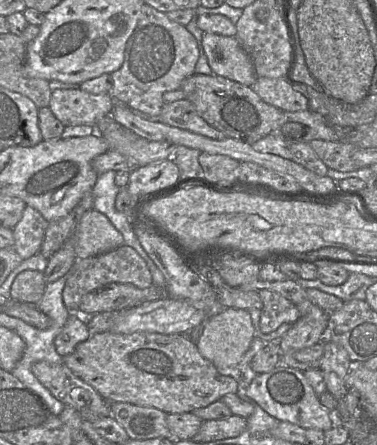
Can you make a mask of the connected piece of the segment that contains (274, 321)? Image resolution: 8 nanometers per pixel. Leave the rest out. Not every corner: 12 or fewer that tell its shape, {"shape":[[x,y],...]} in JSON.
{"shape":[[260,290],[262,333],[300,319],[297,307],[280,294]]}

